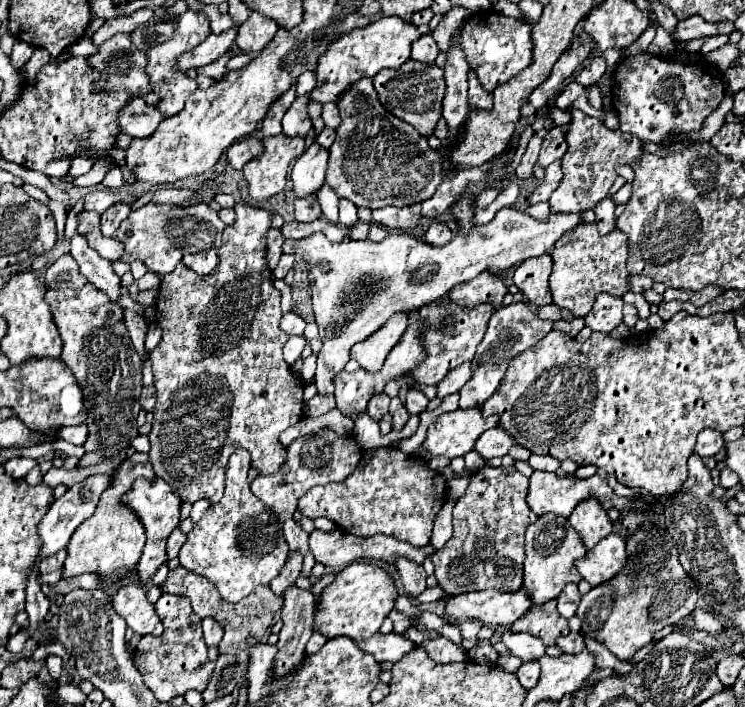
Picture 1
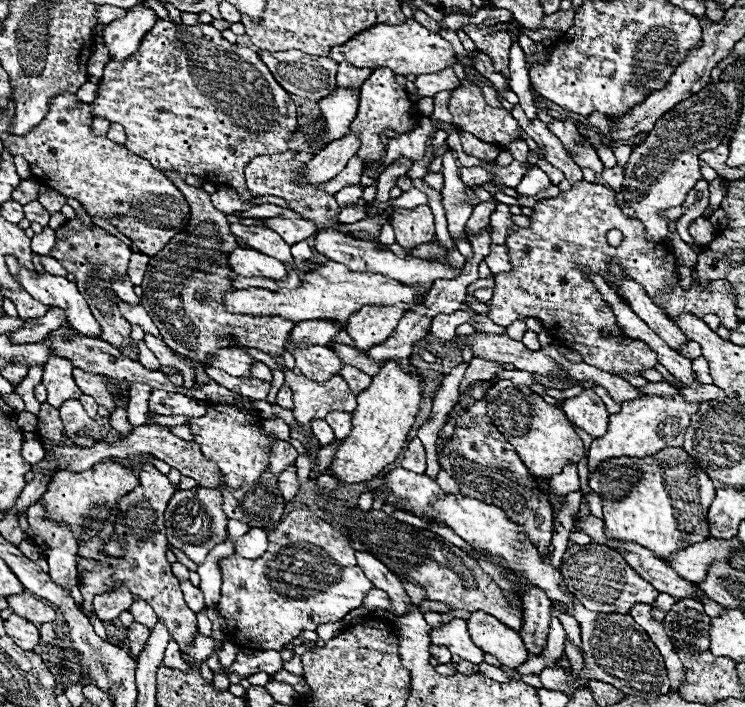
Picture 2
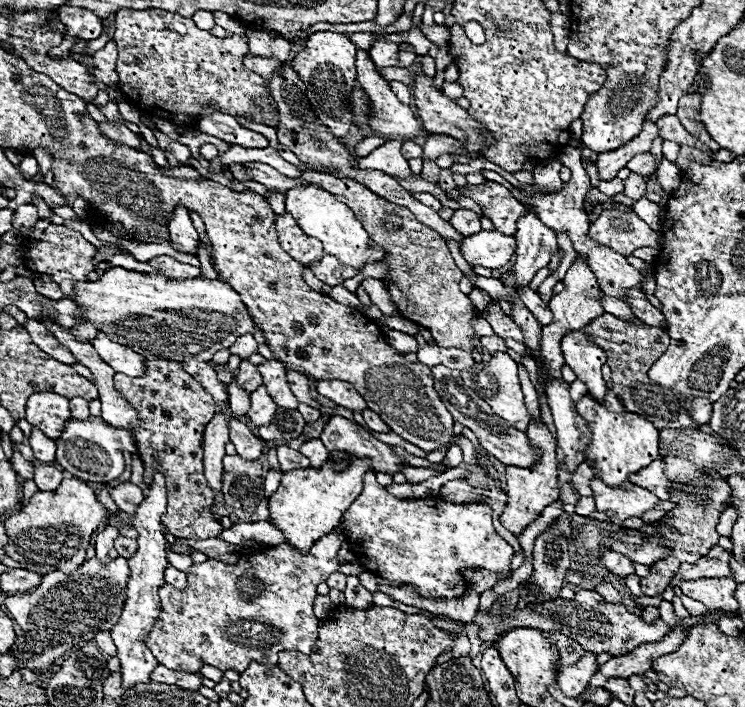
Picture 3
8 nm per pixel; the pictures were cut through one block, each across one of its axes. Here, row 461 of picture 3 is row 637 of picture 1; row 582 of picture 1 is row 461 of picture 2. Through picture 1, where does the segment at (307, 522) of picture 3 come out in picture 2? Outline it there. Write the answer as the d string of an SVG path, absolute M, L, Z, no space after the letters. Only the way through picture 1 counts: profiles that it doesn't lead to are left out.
M388 362L380 374L372 378L368 390L358 396L358 408L352 412L352 432L336 450L330 474L342 484L358 484L372 480L388 464L392 464L406 444L414 416L420 408L420 398L422 378L402 372L396 368L396 362Z

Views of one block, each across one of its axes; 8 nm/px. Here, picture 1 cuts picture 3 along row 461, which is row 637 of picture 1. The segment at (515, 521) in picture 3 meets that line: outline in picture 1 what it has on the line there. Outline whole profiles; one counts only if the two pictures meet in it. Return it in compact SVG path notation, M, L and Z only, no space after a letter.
M556 600L544 602L540 608L532 608L528 610L522 618L518 618L518 622L514 622L510 626L512 630L518 632L528 632L538 636L546 646L554 646L556 638L562 634L568 634L568 620L562 618L556 610Z

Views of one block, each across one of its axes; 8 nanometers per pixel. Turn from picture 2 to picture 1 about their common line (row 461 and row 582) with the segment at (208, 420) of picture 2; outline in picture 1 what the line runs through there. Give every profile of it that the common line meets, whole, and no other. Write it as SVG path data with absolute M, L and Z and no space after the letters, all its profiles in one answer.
M238 448L230 456L230 462L226 466L226 492L222 500L218 504L212 504L204 512L204 516L192 528L192 532L188 534L188 540L184 542L178 554L180 564L188 568L190 572L200 574L208 578L210 582L214 582L216 590L226 602L238 602L250 592L254 592L258 586L268 584L272 578L280 574L288 558L288 544L282 536L282 522L278 522L278 518L274 518L274 514L270 514L270 510L266 510L266 506L262 506L262 502L258 502L258 498L254 498L254 494L250 492L250 484L246 480L248 470L250 470L250 452L246 452L244 448Z

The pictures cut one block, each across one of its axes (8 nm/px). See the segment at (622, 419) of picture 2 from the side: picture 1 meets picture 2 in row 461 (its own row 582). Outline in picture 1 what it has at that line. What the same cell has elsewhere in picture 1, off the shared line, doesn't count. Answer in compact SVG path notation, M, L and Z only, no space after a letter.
M608 534L596 544L594 550L586 552L586 556L576 562L576 566L590 586L598 586L618 576L626 568L626 562L626 540L618 534Z

